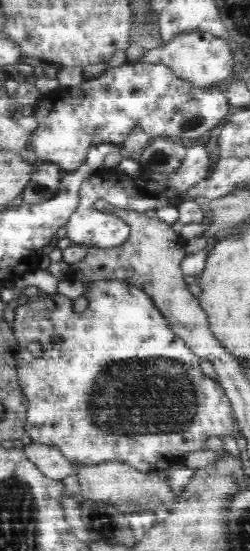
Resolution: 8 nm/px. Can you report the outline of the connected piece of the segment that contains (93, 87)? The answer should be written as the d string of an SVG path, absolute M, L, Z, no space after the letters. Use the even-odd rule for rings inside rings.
M125 63L108 68L97 79L83 80L77 87L60 88L43 96L33 106L32 115L39 122L39 127L28 137L26 147L31 147L31 151L36 153L38 163L56 163L63 173L71 173L85 163L88 147L98 143L122 144L135 128L141 128L151 138L201 137L230 117L233 109L225 95L218 85L207 90L193 86L191 82L175 76L163 63Z

